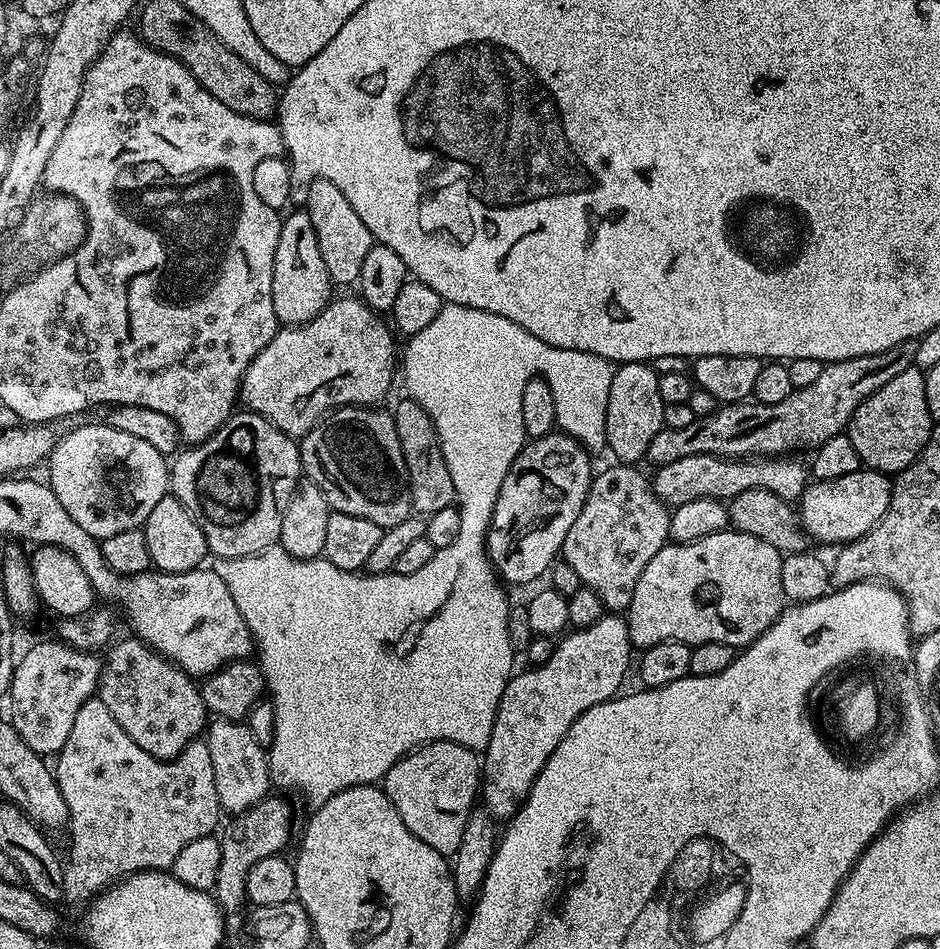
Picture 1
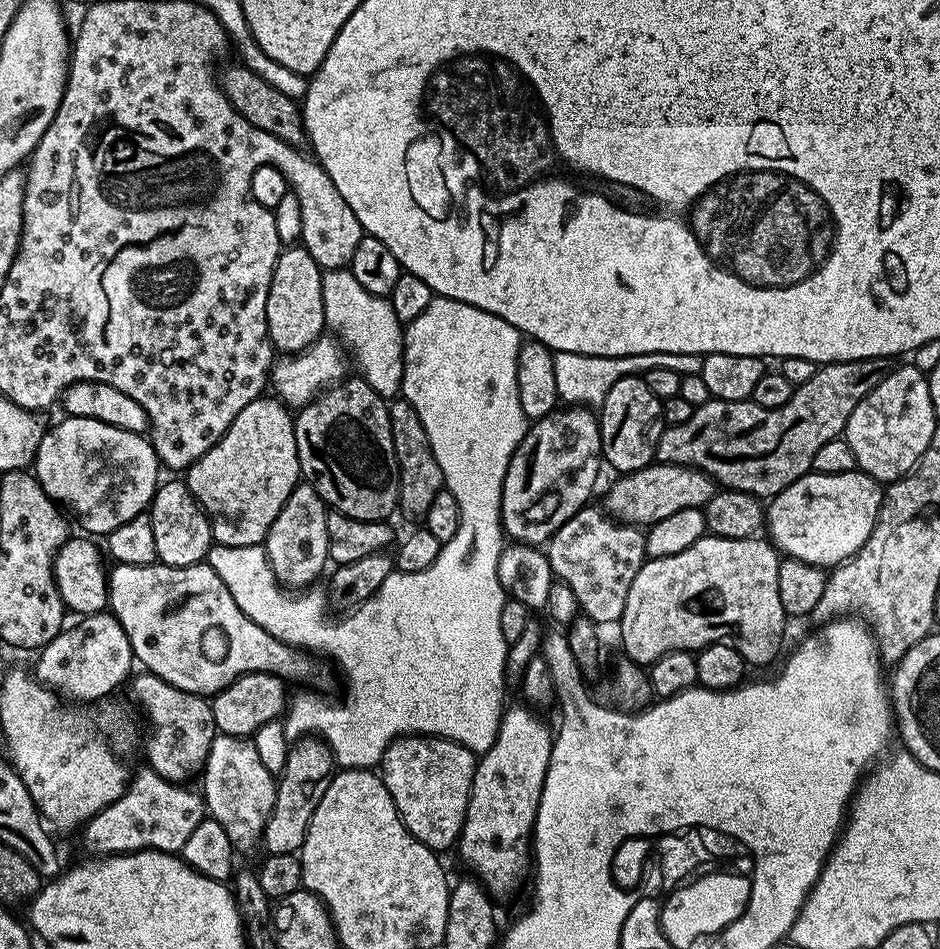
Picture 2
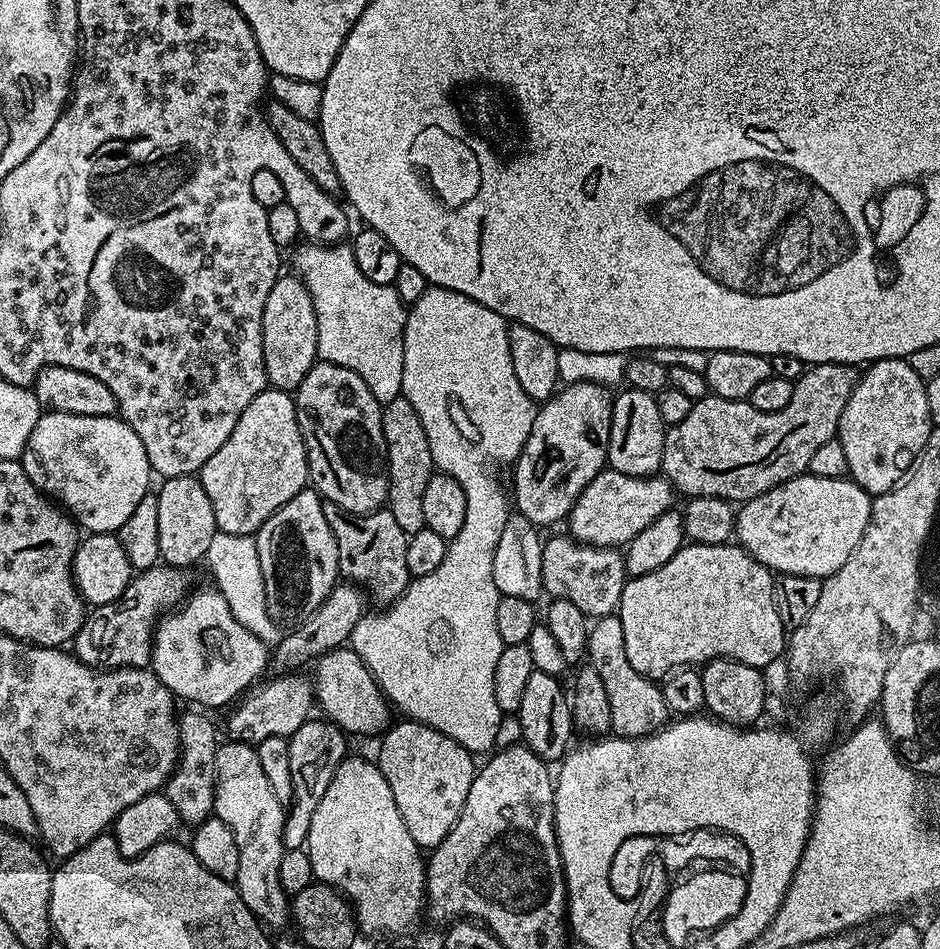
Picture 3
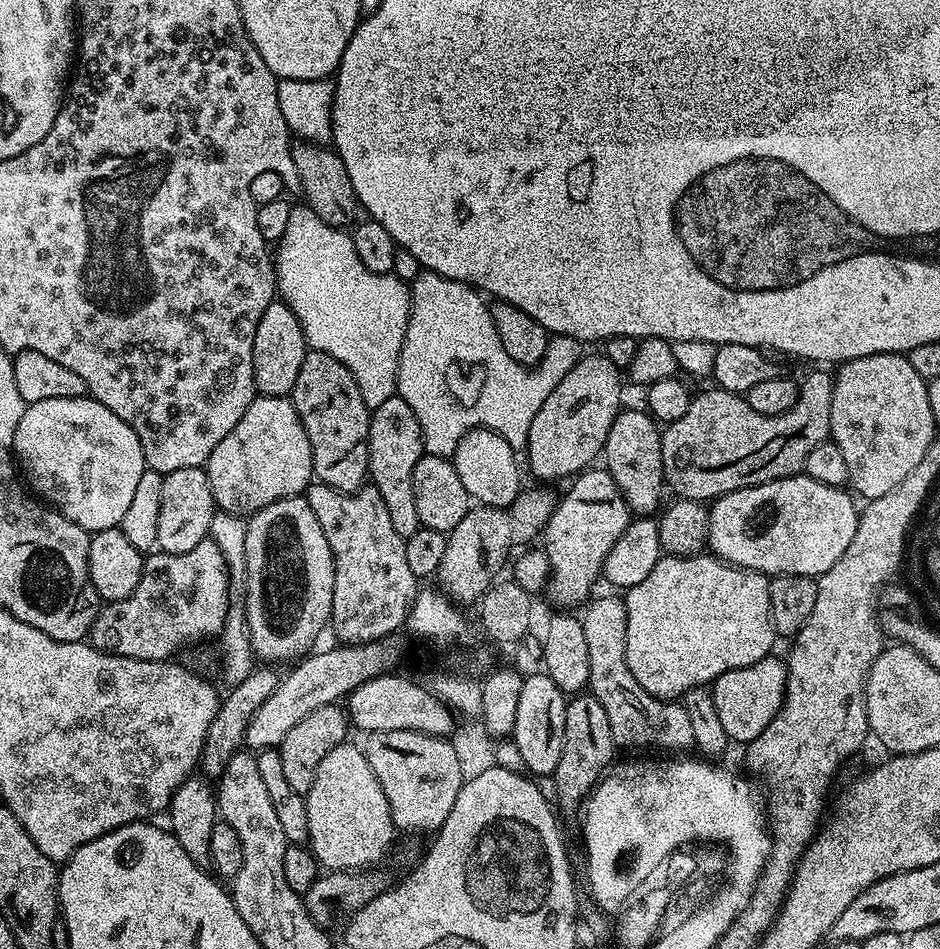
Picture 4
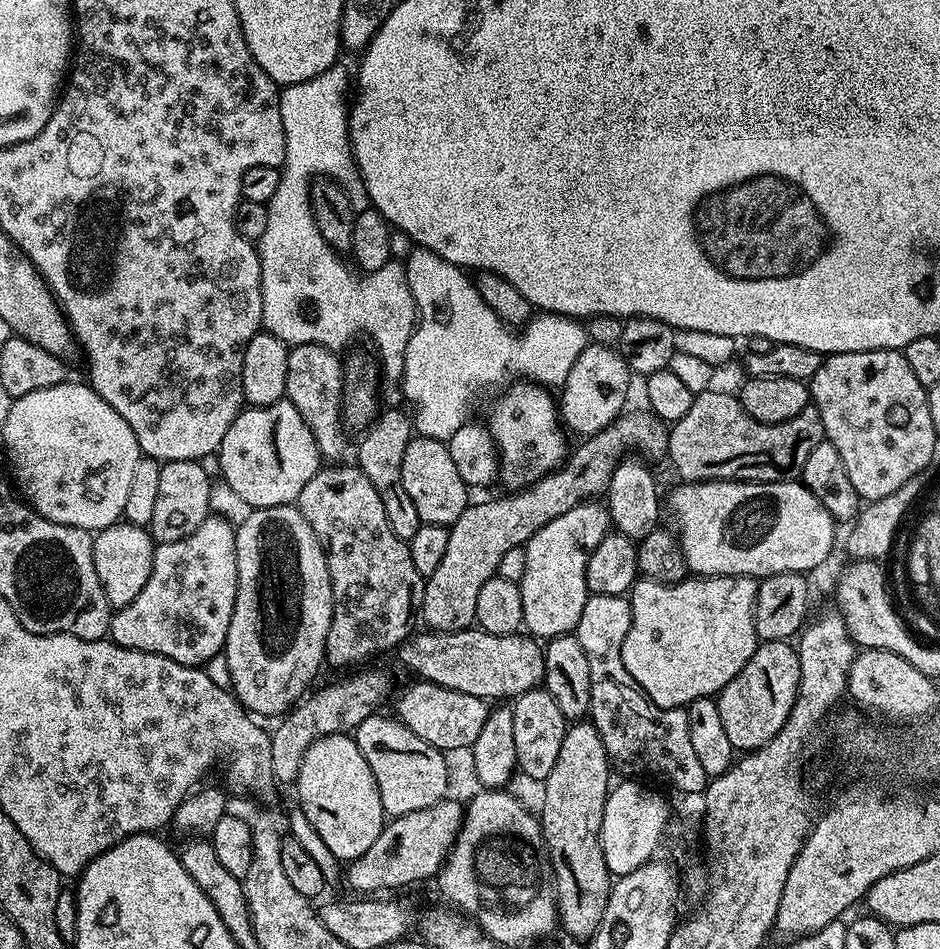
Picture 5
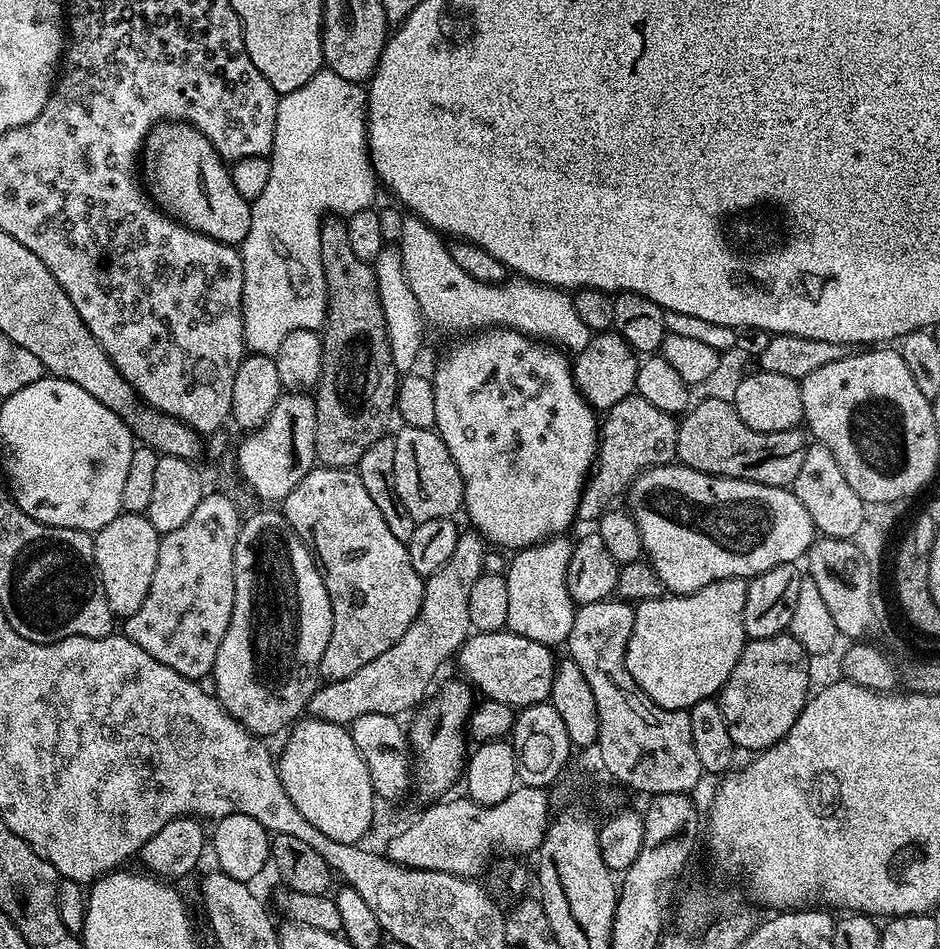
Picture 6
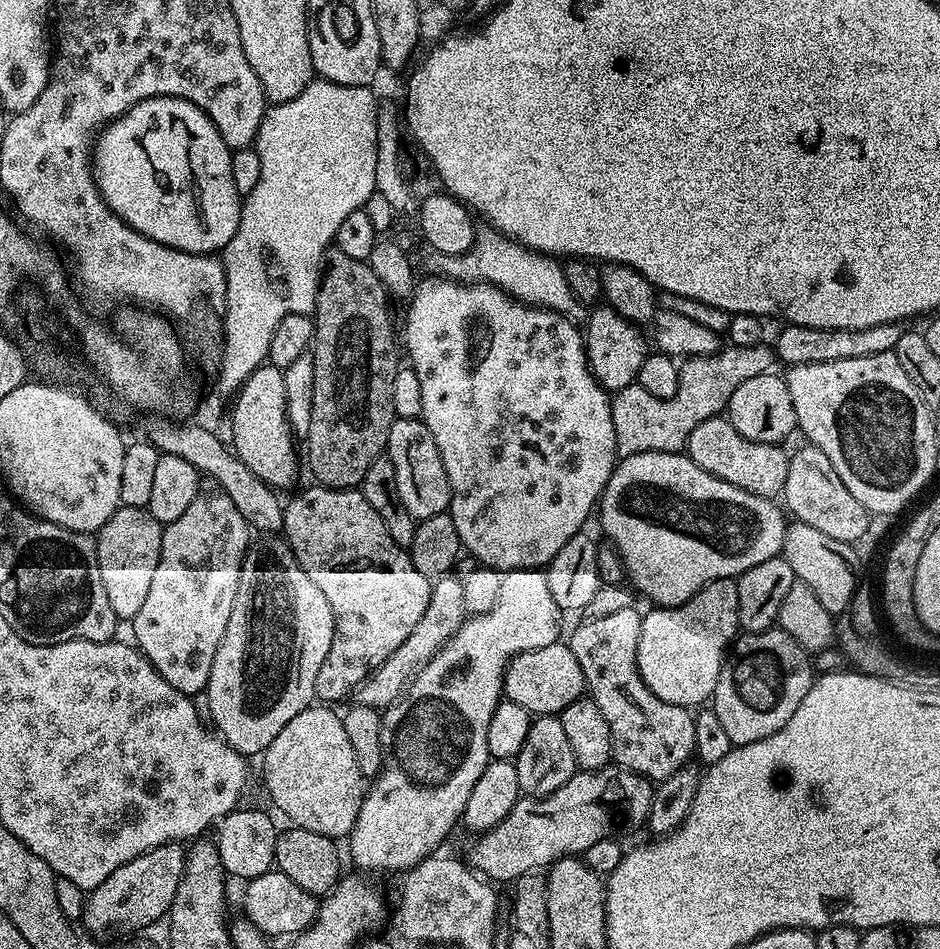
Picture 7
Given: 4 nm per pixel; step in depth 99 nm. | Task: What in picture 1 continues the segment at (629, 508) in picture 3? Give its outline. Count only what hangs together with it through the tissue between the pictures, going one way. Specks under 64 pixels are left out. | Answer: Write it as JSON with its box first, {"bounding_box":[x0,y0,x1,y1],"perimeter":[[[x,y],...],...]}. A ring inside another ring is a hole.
{"bounding_box":[651,454,810,506],"perimeter":[[[690,454],[678,458],[669,464],[661,464],[655,469],[656,477],[651,477],[652,491],[659,500],[669,506],[698,502],[698,498],[730,501],[742,490],[765,488],[789,502],[799,501],[800,495],[810,483],[810,468],[800,458],[785,454],[779,458],[745,458],[742,460],[727,460],[725,456],[710,454]]]}

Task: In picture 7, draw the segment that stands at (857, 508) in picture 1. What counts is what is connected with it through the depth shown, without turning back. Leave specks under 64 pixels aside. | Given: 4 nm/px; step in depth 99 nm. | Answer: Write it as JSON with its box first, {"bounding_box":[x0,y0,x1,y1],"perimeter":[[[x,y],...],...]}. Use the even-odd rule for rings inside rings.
{"bounding_box":[598,451,788,608],"perimeter":[[[683,451],[643,452],[642,454],[623,457],[617,463],[616,469],[612,472],[610,482],[604,487],[604,492],[600,496],[598,516],[600,512],[600,524],[604,527],[605,534],[609,536],[605,537],[610,541],[612,547],[618,550],[631,587],[639,595],[641,592],[642,595],[649,596],[653,600],[651,602],[653,605],[673,608],[676,604],[685,604],[694,593],[702,591],[710,582],[735,578],[746,570],[750,570],[750,566],[758,566],[758,562],[766,562],[770,558],[783,553],[788,524],[786,519],[784,520],[784,516],[786,517],[785,509],[779,503],[777,503],[778,505],[776,503],[775,499],[759,496],[758,494],[750,494],[738,486],[730,486],[730,482],[722,482],[722,478],[714,478],[714,474],[706,474],[706,470],[702,470],[702,466],[695,464]]]}

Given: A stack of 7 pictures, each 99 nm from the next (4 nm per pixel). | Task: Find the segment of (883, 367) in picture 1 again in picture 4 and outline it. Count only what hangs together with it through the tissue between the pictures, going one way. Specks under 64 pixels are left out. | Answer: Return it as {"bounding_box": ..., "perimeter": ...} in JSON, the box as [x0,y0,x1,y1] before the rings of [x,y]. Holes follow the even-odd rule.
{"bounding_box":[661,372,833,502],"perimeter":[[[812,372],[805,380],[799,381],[800,396],[794,402],[794,406],[790,410],[786,410],[786,414],[758,414],[758,410],[750,407],[750,402],[743,395],[735,392],[727,392],[725,388],[719,386],[711,386],[705,392],[696,392],[690,402],[690,410],[686,410],[686,414],[682,414],[682,418],[678,418],[678,422],[667,425],[663,429],[661,438],[661,454],[662,466],[664,467],[664,482],[669,489],[671,487],[676,491],[675,495],[682,500],[699,500],[701,502],[711,502],[717,496],[724,496],[728,492],[734,490],[742,490],[743,488],[753,488],[759,484],[766,482],[774,482],[781,480],[787,476],[795,476],[803,473],[806,457],[810,454],[810,450],[814,450],[814,446],[821,444],[823,440],[829,439],[832,427],[830,426],[830,406],[832,405],[832,381],[833,373],[829,372]]]}

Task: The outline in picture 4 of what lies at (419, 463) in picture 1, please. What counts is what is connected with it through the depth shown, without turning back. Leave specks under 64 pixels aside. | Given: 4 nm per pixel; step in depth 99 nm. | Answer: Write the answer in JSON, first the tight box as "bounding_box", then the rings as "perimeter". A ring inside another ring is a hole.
{"bounding_box":[368,394,425,537],"perimeter":[[[399,394],[386,398],[382,406],[371,409],[368,422],[368,475],[371,487],[382,494],[390,523],[398,534],[407,537],[422,526],[418,518],[418,506],[414,502],[414,466],[425,456],[422,426],[418,426],[418,414],[406,406]]]}

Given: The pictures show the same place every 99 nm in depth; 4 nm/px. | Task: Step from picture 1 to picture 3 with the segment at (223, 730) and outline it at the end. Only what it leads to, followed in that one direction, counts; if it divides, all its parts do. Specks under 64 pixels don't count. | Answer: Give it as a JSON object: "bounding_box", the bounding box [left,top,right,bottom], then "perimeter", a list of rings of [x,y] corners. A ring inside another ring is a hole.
{"bounding_box":[214,742,290,929],"perimeter":[[[224,742],[217,747],[214,814],[226,822],[230,830],[234,830],[234,842],[238,842],[238,874],[234,883],[242,902],[246,902],[261,925],[269,929],[280,928],[284,923],[287,925],[290,920],[290,897],[278,882],[278,862],[286,851],[286,808],[278,802],[278,798],[274,798],[274,790],[270,790],[270,781],[258,763],[253,745]]]}

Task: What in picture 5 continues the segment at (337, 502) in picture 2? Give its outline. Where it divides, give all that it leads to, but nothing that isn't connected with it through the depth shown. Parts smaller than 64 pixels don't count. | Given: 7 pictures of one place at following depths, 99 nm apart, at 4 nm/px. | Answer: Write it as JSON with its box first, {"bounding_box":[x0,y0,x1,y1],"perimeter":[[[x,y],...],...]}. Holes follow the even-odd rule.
{"bounding_box":[286,344,344,462],"perimeter":[[[297,344],[289,347],[286,362],[286,399],[296,407],[298,414],[310,426],[321,457],[336,462],[344,452],[342,405],[344,403],[344,371],[337,353],[320,344]]]}

